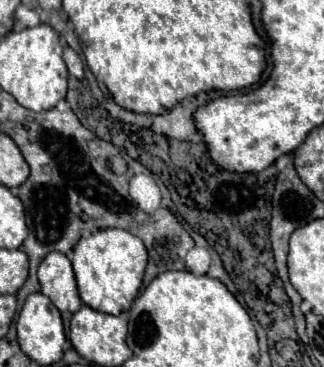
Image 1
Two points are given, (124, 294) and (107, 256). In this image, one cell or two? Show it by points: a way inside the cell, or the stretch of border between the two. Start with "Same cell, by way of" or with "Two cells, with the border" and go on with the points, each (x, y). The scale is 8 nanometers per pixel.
Same cell, by way of (126, 276)

